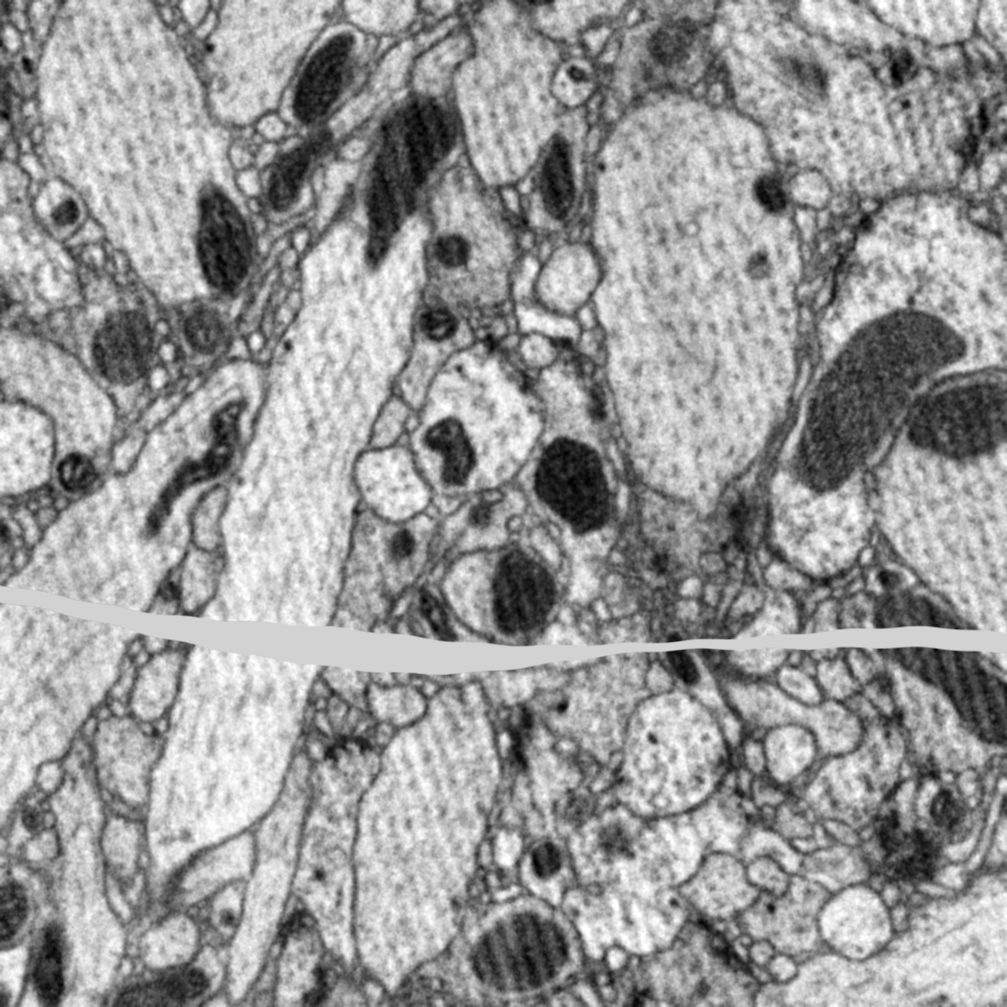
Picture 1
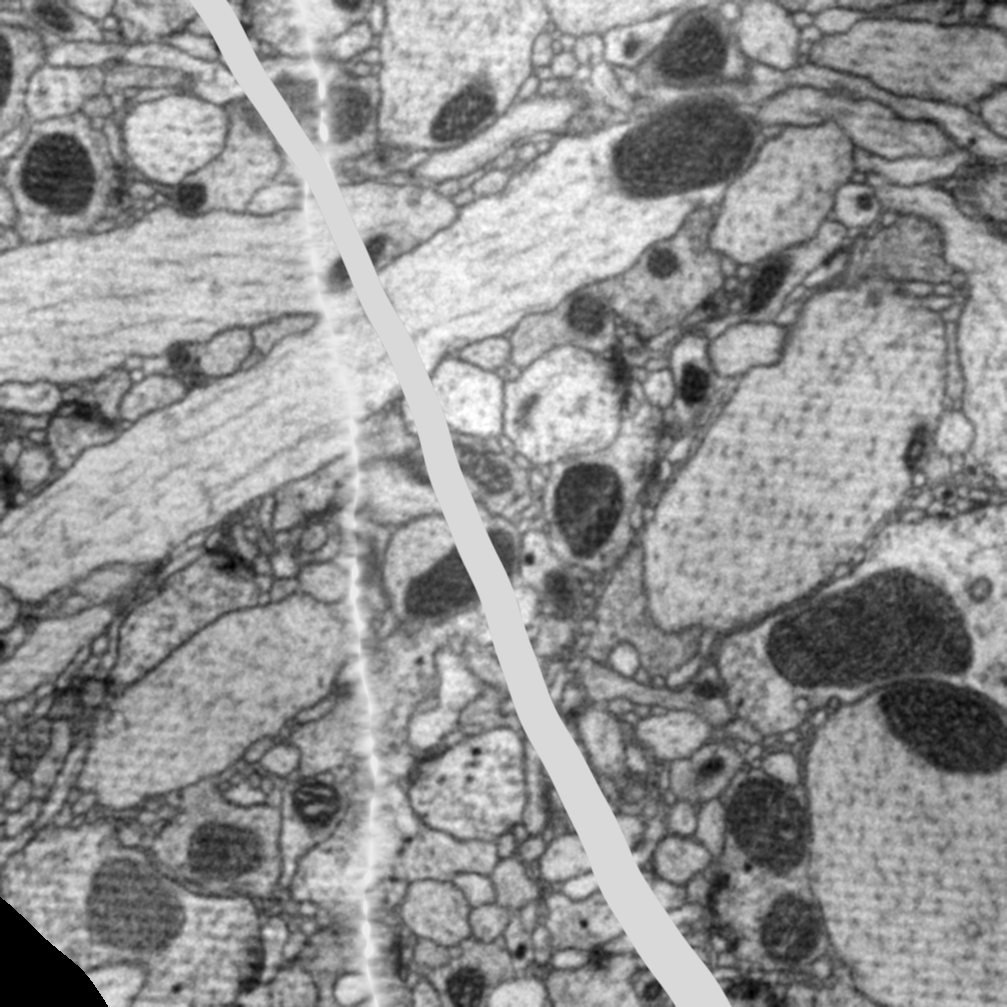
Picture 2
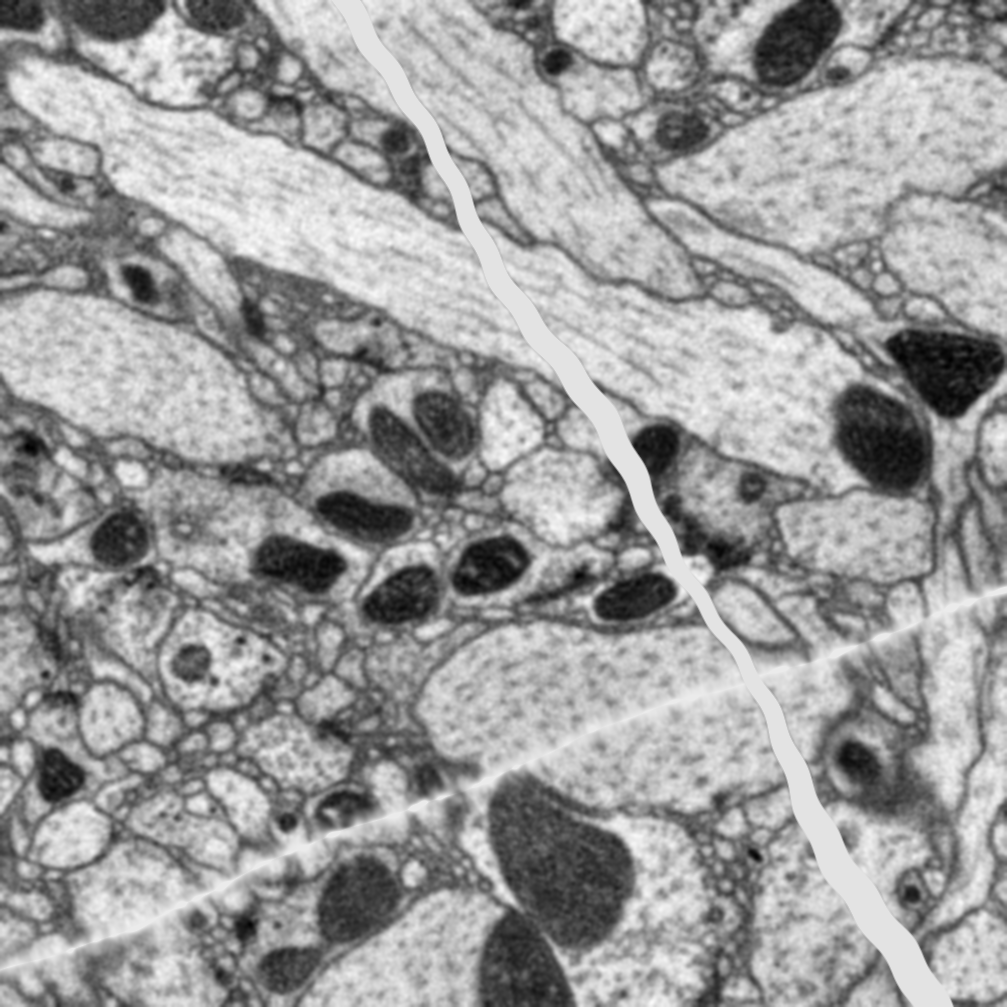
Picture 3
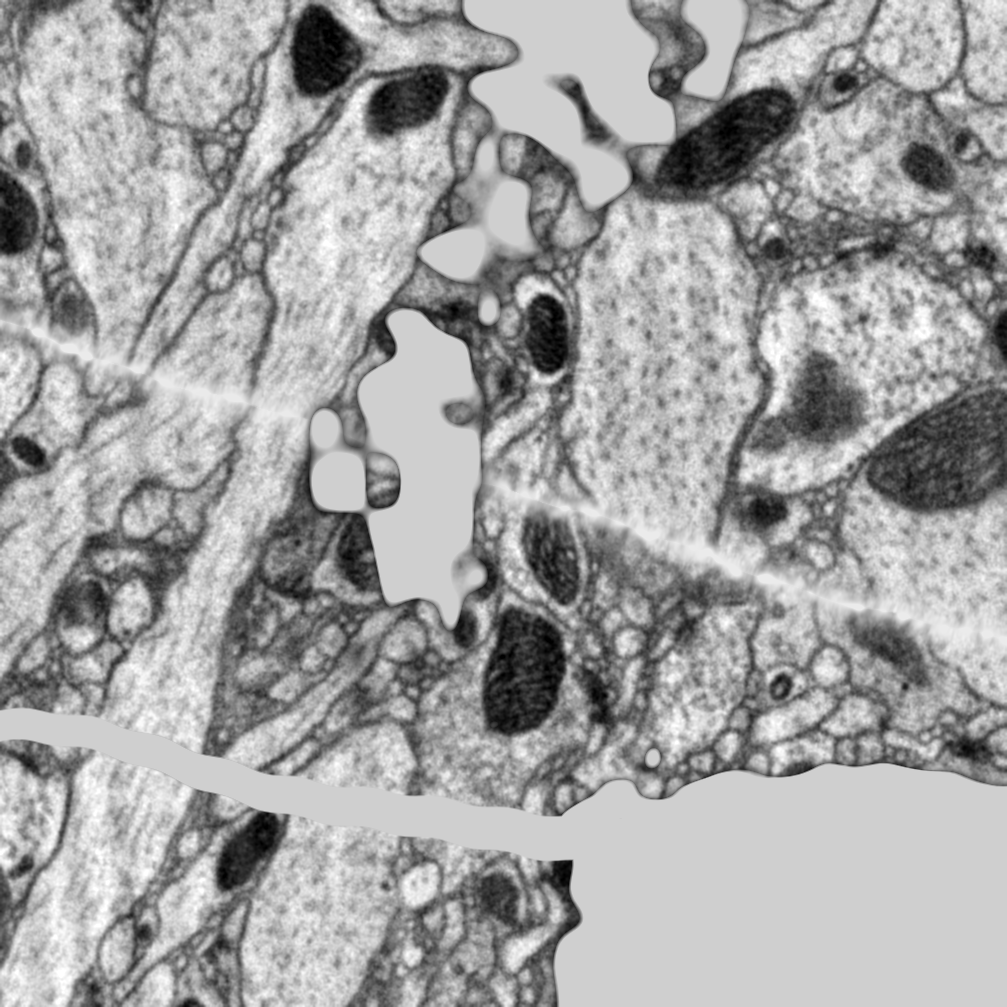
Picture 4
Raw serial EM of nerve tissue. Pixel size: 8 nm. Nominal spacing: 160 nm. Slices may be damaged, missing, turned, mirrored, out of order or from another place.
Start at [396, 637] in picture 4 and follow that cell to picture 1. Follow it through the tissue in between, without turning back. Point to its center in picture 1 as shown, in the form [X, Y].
[397, 706]

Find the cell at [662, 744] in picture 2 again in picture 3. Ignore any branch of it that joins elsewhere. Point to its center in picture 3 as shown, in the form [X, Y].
[387, 783]

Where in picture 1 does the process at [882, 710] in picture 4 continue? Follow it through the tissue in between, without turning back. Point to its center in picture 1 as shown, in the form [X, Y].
[837, 731]

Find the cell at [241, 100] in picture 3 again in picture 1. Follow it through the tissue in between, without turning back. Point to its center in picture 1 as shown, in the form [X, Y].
[121, 843]

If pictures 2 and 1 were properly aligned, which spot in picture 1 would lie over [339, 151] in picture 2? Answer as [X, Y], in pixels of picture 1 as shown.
[151, 371]

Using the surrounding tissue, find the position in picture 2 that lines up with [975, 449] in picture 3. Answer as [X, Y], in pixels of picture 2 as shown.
[771, 70]

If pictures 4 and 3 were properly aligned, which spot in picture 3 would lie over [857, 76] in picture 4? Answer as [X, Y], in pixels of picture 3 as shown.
[922, 897]

